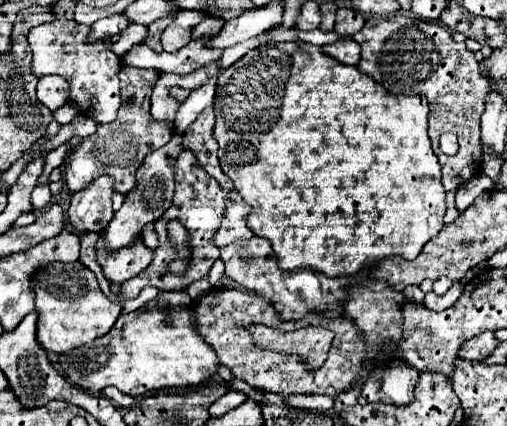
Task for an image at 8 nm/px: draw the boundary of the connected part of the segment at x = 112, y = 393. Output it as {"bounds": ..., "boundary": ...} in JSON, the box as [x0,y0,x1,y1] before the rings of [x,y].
{"bounds":[102,388,134,408],"boundary":[[[104,388],[102,394],[108,396],[108,400],[110,400],[114,406],[118,406],[118,408],[130,408],[130,406],[134,404],[134,398],[132,398],[132,396],[128,396],[128,394],[124,394],[124,392],[116,390],[116,388]]]}

